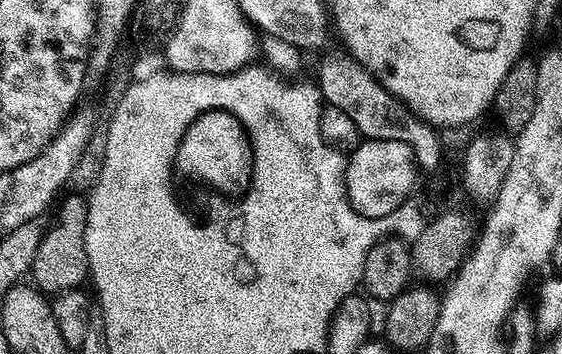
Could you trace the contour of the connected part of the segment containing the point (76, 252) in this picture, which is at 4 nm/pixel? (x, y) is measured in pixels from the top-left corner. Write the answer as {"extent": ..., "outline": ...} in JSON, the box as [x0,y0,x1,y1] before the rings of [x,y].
{"extent":[30,195,88,295],"outline":[[[69,195],[54,218],[50,231],[41,239],[37,255],[31,264],[30,280],[36,289],[47,295],[67,293],[78,289],[88,280],[87,252],[85,251],[85,227],[87,226],[87,201],[79,195]]]}

